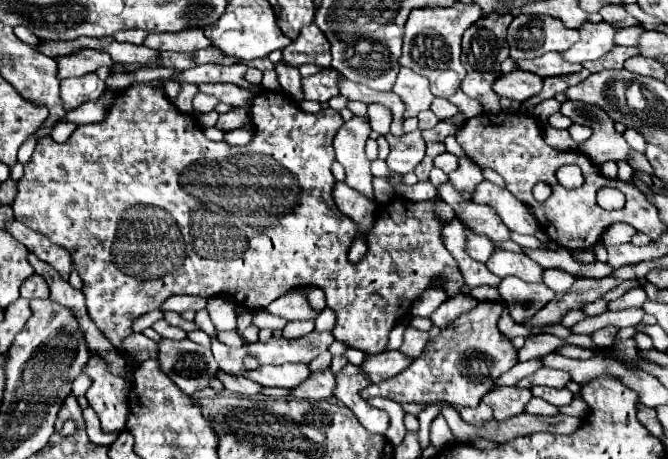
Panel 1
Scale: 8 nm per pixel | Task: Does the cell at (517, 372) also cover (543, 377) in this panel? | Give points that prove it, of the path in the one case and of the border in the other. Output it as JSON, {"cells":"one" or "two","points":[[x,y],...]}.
{"cells":"two","points":[[517,386],[517,384],[522,379],[525,379],[526,377],[533,375],[534,373],[536,373],[537,370],[540,370],[543,366]]}

